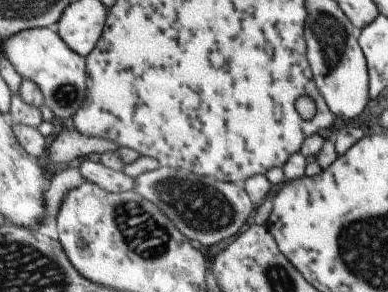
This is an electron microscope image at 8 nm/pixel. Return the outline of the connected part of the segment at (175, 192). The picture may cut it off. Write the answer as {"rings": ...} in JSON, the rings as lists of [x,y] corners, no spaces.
{"rings":[[[162,166],[140,174],[135,179],[134,190],[160,207],[174,225],[186,233],[187,238],[196,239],[202,247],[210,247],[238,235],[242,223],[252,211],[252,203],[242,185],[214,177],[201,177],[182,167]]]}

